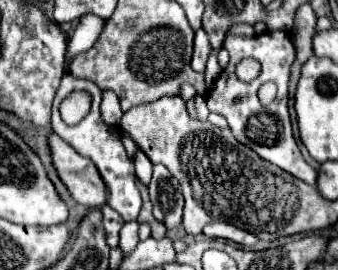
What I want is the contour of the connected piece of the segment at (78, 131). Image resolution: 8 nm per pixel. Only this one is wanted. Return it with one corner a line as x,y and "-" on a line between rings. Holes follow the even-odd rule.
70,74
62,78
62,84
56,92
56,98
54,98
54,104
52,104
52,128
54,132
66,140
74,150
78,150
82,156
90,158
96,166
98,166
98,172
102,174
104,182
106,182
106,188
108,188
108,206
114,208
122,218
124,222
130,222
130,220
136,220
138,218
138,212
142,208
142,198
140,198
140,190
136,186
136,174
134,174
134,162
128,158
125,147
121,140
120,130
116,126
106,126
102,120
100,120
100,98
102,98
102,90
90,82
90,80
80,80
80,78
72,78
-
76,90
82,90
82,92
88,92
90,98
92,98
92,108
90,112
74,126
68,126
62,122
60,118
60,112
58,112
58,106
60,102
76,92

